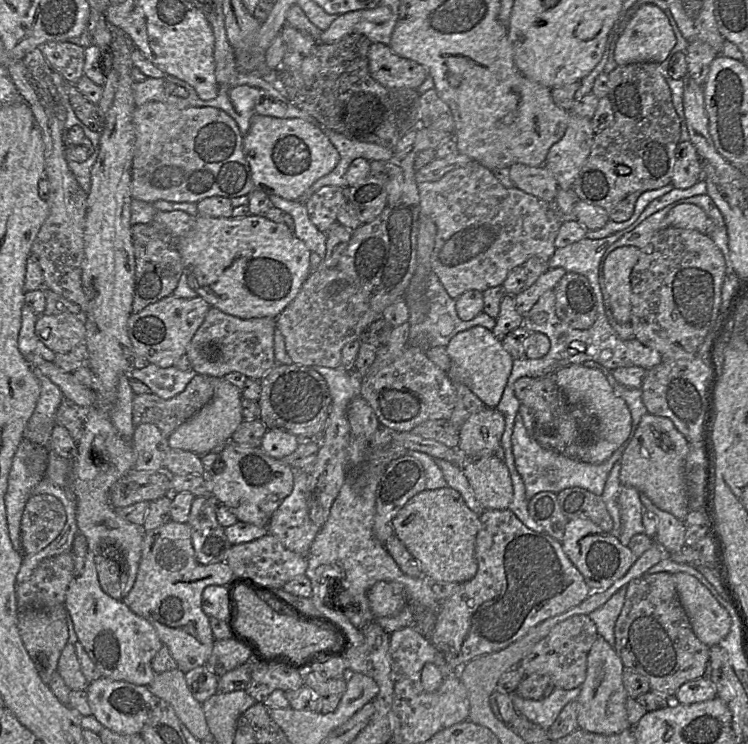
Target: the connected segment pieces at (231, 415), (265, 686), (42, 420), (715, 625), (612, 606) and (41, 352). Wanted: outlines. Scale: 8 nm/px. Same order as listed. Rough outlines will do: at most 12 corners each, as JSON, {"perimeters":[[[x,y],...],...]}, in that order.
{"perimeters":[[[210,377],[212,399],[168,437],[197,455],[244,421],[241,389]],[[250,657],[246,692],[263,702],[274,690],[300,688],[303,673]],[[38,368],[36,408],[23,438],[48,446],[56,411],[64,400],[60,388]],[[692,575],[672,577],[696,637],[719,644],[727,610]],[[626,586],[588,614],[598,634],[612,647],[614,627],[623,607]],[[25,303],[18,336],[24,357],[54,362],[55,353],[35,334],[37,316]]]}

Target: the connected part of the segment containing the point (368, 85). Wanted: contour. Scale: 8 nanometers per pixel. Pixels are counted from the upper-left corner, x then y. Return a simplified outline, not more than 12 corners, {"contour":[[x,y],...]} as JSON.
{"contour":[[371,42],[318,43],[275,88],[321,128],[394,149],[419,94],[369,71]]}

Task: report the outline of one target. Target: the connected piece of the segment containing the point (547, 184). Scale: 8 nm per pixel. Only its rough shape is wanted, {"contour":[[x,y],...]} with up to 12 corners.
{"contour":[[516,163],[510,179],[521,191],[553,203],[558,185],[543,166]]}

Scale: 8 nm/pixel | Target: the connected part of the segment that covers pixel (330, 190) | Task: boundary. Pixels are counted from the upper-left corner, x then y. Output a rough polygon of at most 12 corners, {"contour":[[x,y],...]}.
{"contour":[[324,186],[304,205],[326,233],[337,223],[346,187]]}

